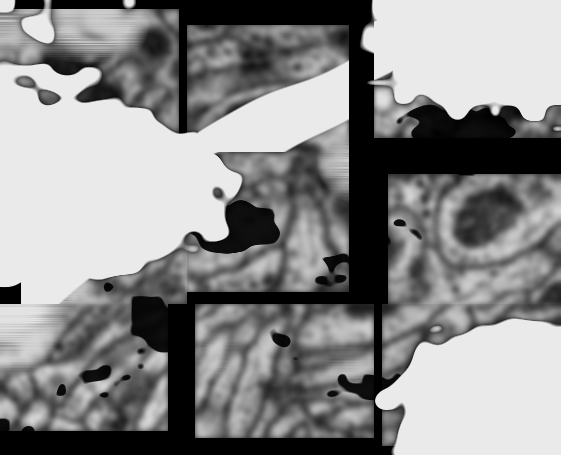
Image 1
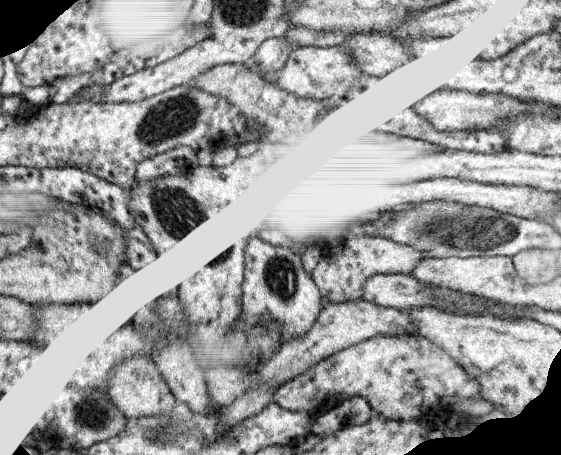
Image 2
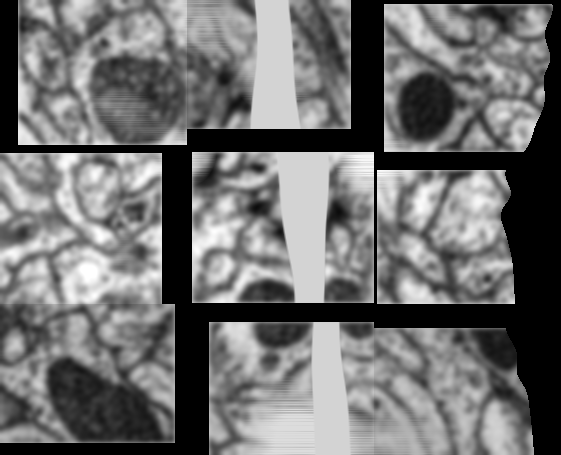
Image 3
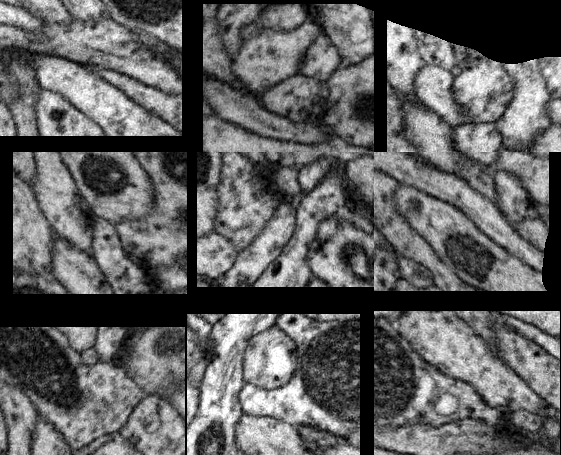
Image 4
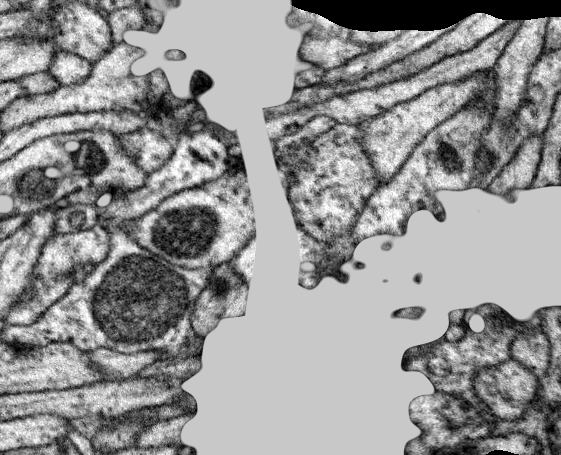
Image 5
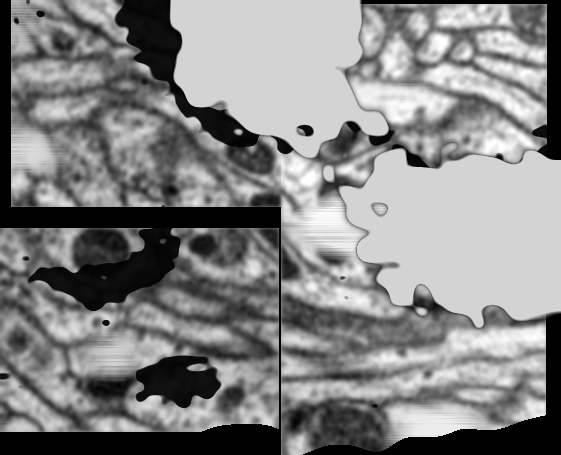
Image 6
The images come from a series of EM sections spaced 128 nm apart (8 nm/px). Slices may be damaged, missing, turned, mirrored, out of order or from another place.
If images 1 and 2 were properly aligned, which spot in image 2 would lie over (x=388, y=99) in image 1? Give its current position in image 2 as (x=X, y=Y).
(x=96, y=134)

